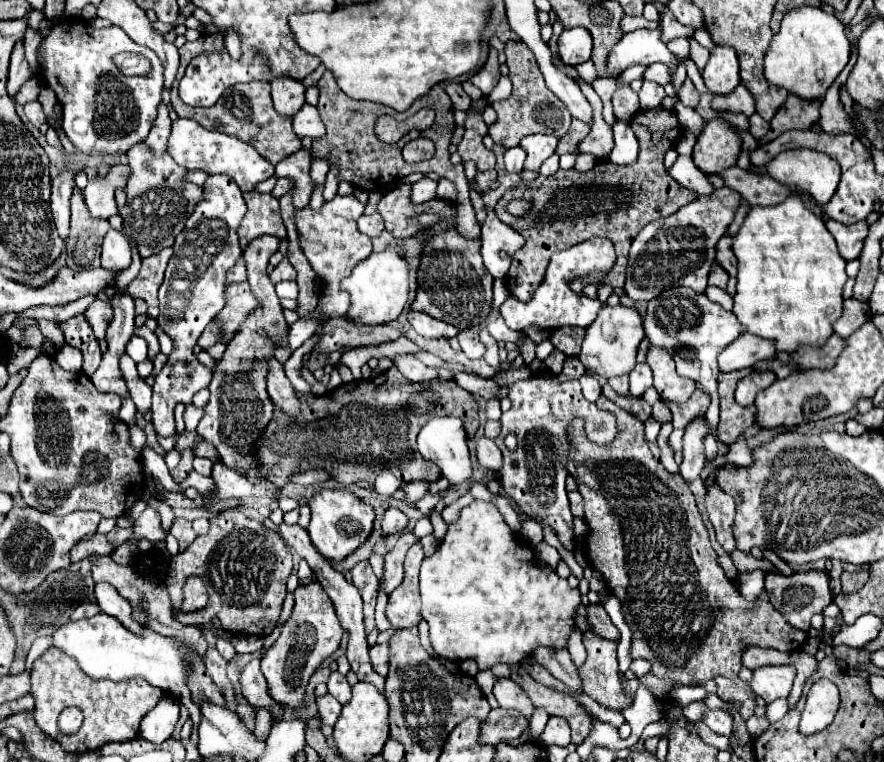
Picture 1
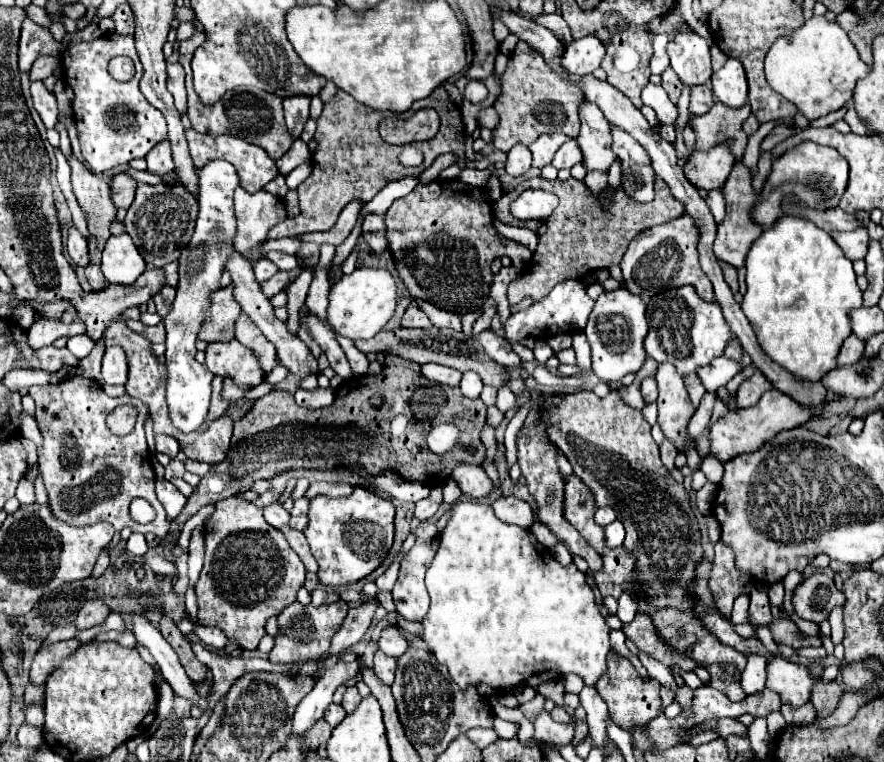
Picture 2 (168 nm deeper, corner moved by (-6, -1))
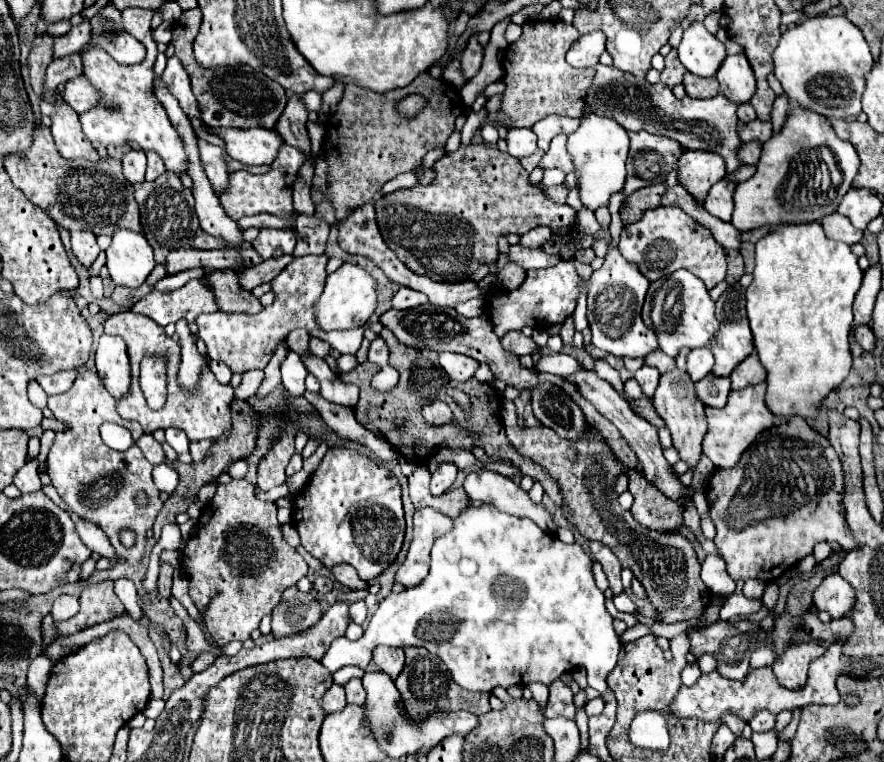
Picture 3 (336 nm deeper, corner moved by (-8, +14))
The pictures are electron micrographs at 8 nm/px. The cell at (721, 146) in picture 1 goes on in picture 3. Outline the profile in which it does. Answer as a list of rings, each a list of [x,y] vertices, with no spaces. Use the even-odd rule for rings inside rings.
[[[687,150],[679,158],[679,184],[703,200],[709,188],[725,176],[725,162],[715,152]]]

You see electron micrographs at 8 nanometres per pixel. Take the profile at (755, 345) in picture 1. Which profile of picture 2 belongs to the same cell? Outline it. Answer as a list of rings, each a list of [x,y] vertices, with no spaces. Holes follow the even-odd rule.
[[[747,353],[741,363],[729,363],[729,359],[717,357],[717,359],[713,359],[713,363],[699,367],[697,377],[707,391],[717,391],[719,387],[725,387],[747,365],[751,365],[751,359]]]

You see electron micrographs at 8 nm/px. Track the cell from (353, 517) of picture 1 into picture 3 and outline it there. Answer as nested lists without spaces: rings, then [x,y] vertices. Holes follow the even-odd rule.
[[[329,448],[319,468],[307,482],[307,486],[297,494],[293,510],[293,522],[299,530],[301,544],[315,556],[327,570],[337,564],[351,564],[361,580],[371,580],[379,576],[399,554],[405,536],[405,518],[401,506],[401,486],[397,478],[377,466],[373,460],[347,448]]]

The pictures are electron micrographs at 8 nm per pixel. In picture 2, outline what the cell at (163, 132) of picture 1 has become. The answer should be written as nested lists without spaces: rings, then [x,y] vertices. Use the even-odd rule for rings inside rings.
[[[169,141],[159,143],[153,151],[149,151],[145,161],[147,161],[147,171],[153,175],[163,177],[163,175],[171,173],[173,171],[173,157],[169,151]]]

